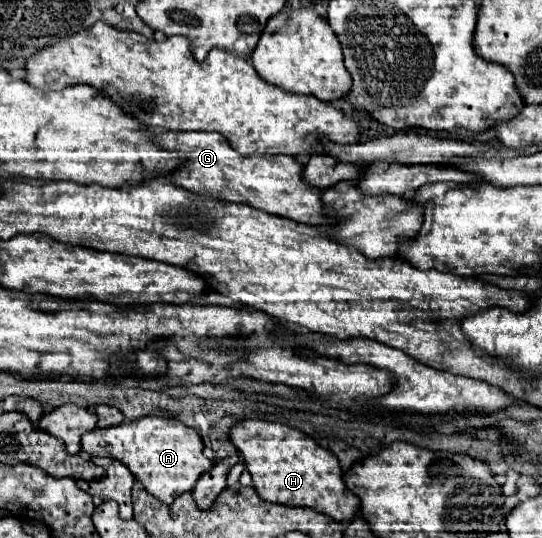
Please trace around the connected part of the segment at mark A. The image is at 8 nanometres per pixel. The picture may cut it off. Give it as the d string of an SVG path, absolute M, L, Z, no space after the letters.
M142 416L130 424L94 428L82 436L82 450L90 456L108 456L130 468L136 480L164 504L172 504L182 492L190 492L212 460L204 456L204 444L196 430L172 418Z

